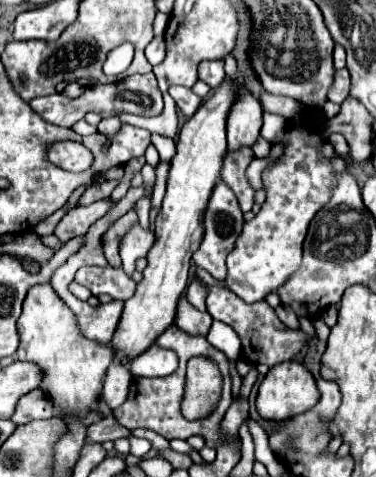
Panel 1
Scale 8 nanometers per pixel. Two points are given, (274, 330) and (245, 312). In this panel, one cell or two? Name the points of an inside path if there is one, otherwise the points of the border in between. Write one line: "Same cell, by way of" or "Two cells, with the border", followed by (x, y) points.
Same cell, by way of (257, 327)

